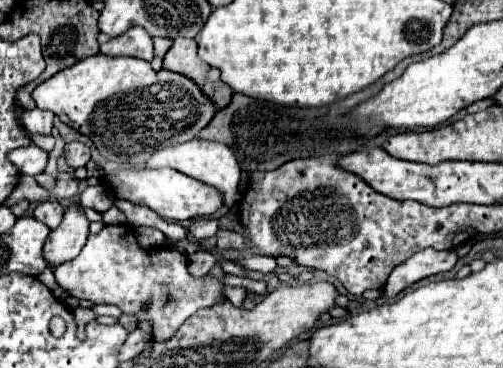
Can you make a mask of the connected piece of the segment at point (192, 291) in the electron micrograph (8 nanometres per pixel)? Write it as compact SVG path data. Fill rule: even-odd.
M106 225L98 235L90 235L80 255L54 269L56 283L70 295L92 301L118 305L122 313L134 313L140 321L152 321L156 341L170 339L178 327L202 307L212 307L224 301L220 277L224 275L220 263L210 273L196 279L186 269L188 259L170 247L142 249L130 225ZM142 307L148 307L146 311Z

